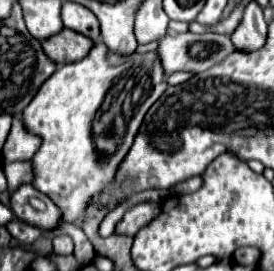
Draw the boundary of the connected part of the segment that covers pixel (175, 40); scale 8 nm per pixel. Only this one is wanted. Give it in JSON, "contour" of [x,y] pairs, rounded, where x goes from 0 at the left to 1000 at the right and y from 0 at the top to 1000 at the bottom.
{"contour":[[[609,122],[580,151],[580,210],[602,255],[602,277],[624,277],[639,262],[755,262],[799,225],[828,218],[865,173],[850,166],[836,129],[792,129],[792,122],[661,122],[624,129]]]}

